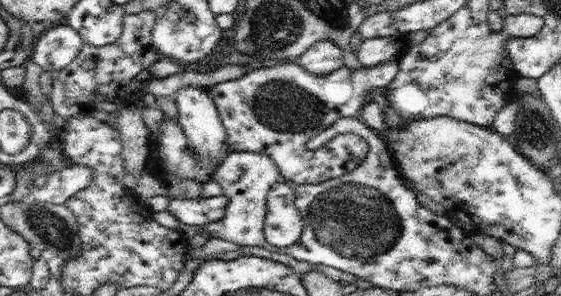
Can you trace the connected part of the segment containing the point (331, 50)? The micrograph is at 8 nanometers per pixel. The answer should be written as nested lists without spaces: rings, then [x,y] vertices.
[[[331,40],[315,42],[300,56],[300,65],[317,76],[331,74],[343,66],[344,55]]]

